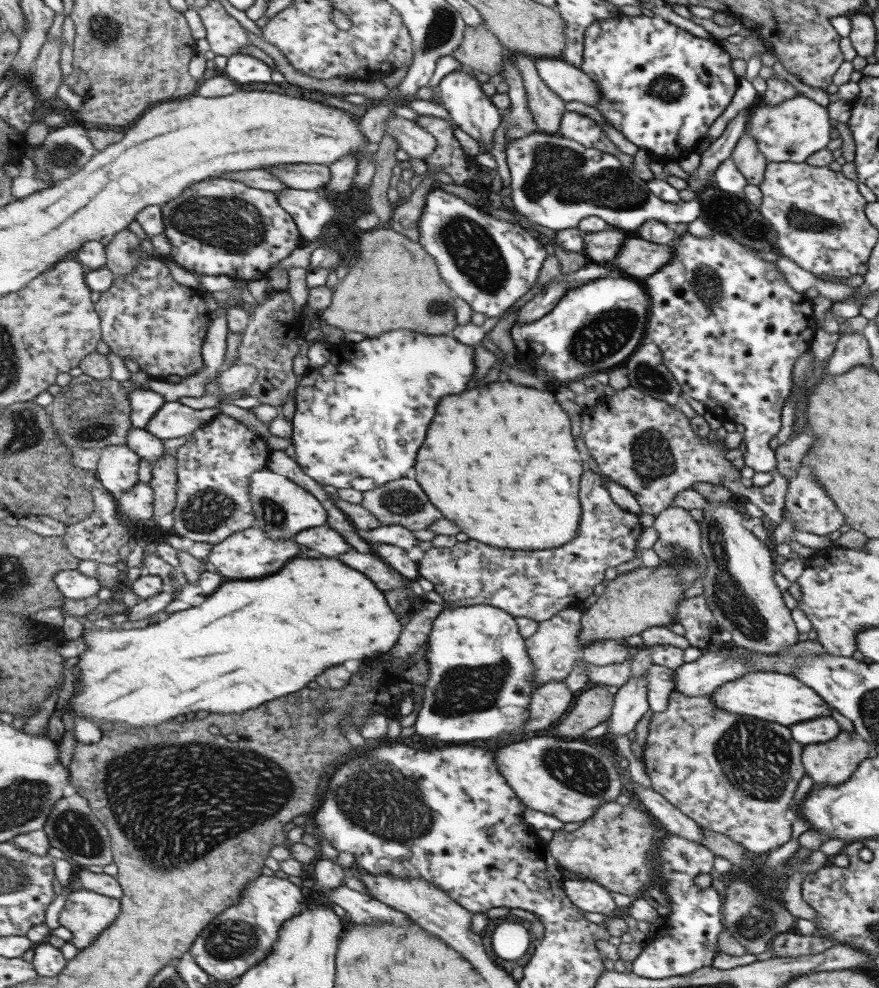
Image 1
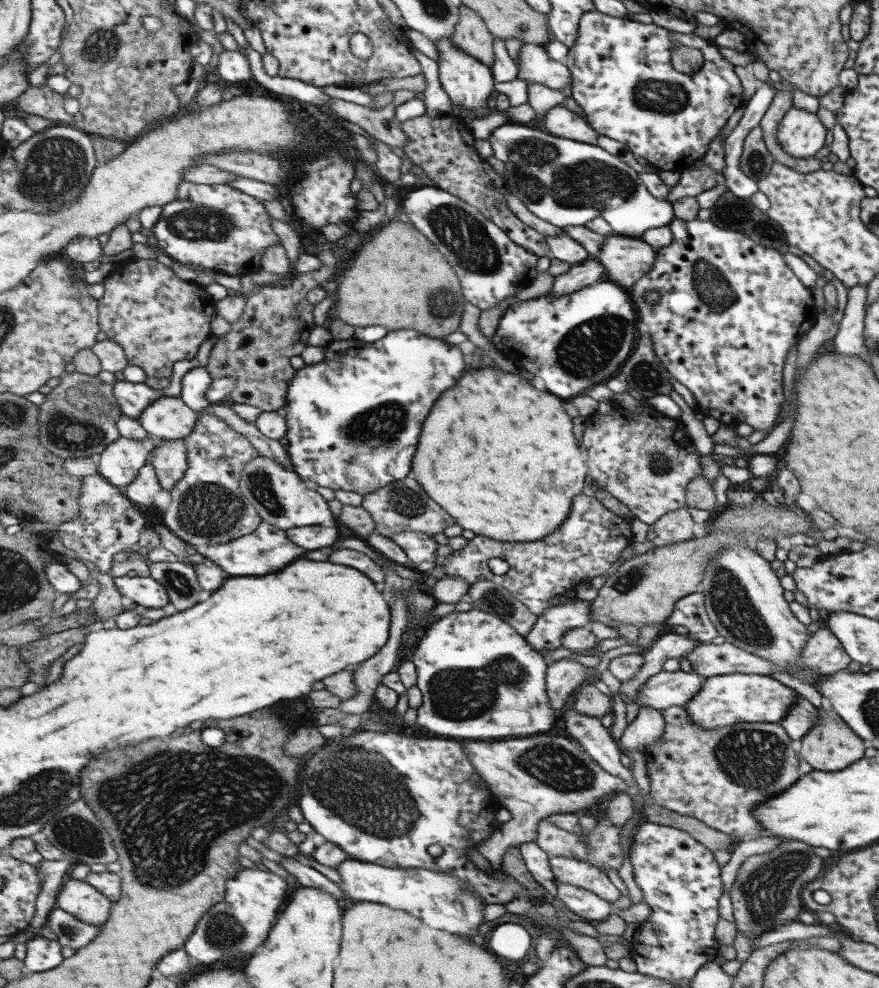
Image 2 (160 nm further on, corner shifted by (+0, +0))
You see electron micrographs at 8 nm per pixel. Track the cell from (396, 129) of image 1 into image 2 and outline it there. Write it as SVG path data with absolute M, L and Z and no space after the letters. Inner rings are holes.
M331 99L328 107L341 119L359 125L369 135L377 137L385 144L401 148L407 144L408 136L402 131L403 122L397 120L393 103L383 109L373 109L343 99Z

